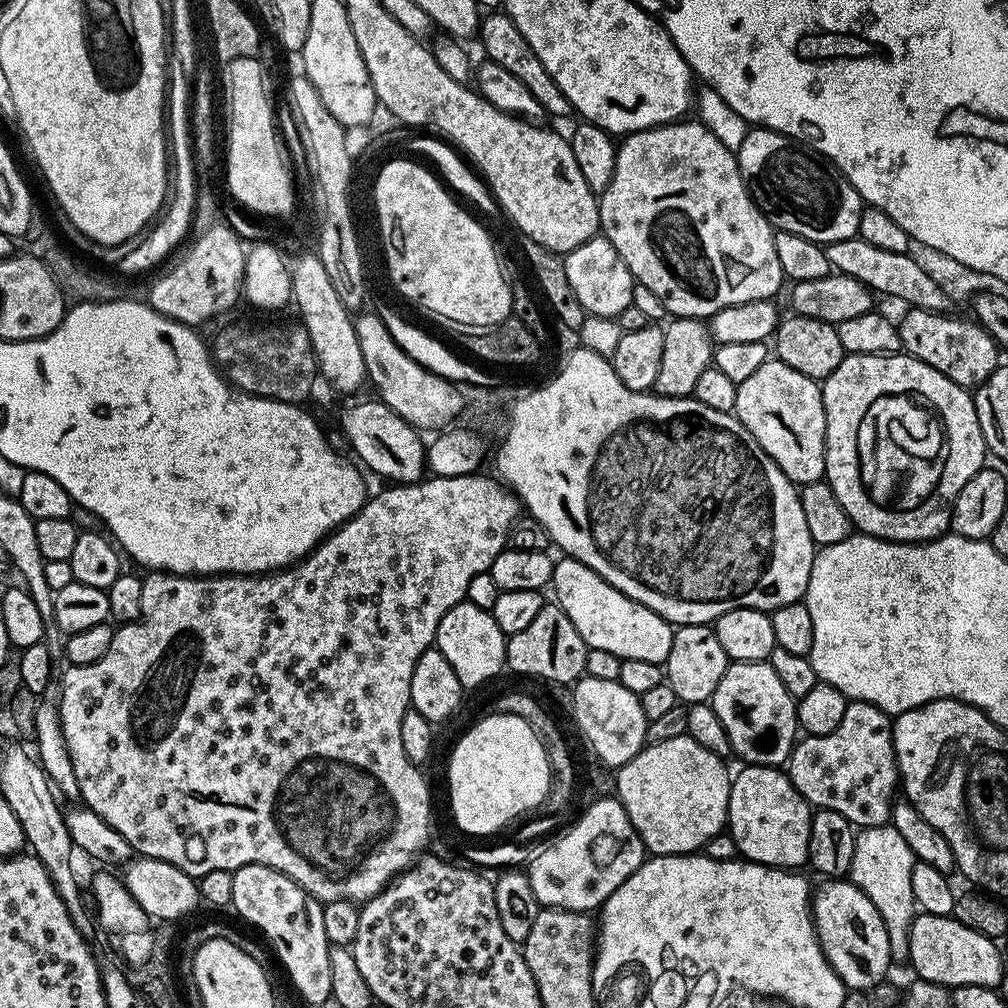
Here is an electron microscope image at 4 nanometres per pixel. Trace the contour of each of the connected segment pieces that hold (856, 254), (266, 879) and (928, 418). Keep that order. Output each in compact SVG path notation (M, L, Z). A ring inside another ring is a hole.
M857 235L849 240L827 245L824 253L828 259L828 267L833 273L862 282L881 297L898 295L911 304L911 307L931 312L948 312L951 304L954 304L953 297L943 293L937 283L908 256L907 252L894 254L891 250L878 250L878 246L870 246L870 242L860 239Z
M261 864L242 866L232 873L234 878L234 898L231 907L244 920L249 920L258 931L264 932L263 939L276 951L282 967L288 971L296 992L308 1004L324 1004L332 1000L332 983L330 982L330 954L328 939L326 938L326 926L322 926L322 914L324 913L321 901L314 899L298 882L294 882L286 874L282 874L273 868L267 868Z
M907 354L894 356L854 356L845 355L844 361L822 381L824 393L824 413L826 414L826 434L824 435L824 474L826 482L834 490L834 498L842 502L842 510L850 514L850 522L857 533L876 536L879 540L897 540L903 544L924 544L927 540L936 540L949 531L952 523L952 506L958 494L974 474L985 467L986 449L982 438L982 426L978 426L978 414L973 393L959 388L950 378L946 378L934 366L915 360Z

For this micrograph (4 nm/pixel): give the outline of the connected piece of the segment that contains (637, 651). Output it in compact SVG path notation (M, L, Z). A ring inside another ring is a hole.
M571 558L555 561L552 570L551 591L556 591L555 603L574 622L574 630L582 634L589 648L610 650L620 661L642 658L642 662L663 665L670 654L673 625L654 610L631 600L626 594L610 586L594 570Z

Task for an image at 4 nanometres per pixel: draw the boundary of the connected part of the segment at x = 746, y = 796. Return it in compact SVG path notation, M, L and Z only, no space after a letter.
M744 766L737 776L735 773L731 786L726 828L734 838L737 853L753 864L768 864L772 868L796 870L801 867L799 864L807 865L813 809L794 790L787 775L776 766Z

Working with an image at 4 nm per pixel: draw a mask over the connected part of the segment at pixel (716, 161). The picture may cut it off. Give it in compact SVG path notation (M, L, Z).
M688 122L657 124L656 127L647 128L641 132L627 133L619 141L614 162L614 178L610 178L610 186L606 186L606 190L599 193L598 196L600 232L604 239L612 243L614 250L618 250L622 262L626 262L626 266L630 270L633 281L646 286L646 290L652 291L658 298L658 302L662 302L665 313L671 314L673 317L710 318L715 312L726 306L754 302L755 300L772 300L775 297L775 292L780 288L780 283L785 283L786 280L782 266L778 262L778 250L774 250L776 232L746 190L746 186L742 182L742 174L736 165L734 153L726 146L722 146L722 142L718 142L718 138L714 138L714 134L710 134L710 130L705 124L684 123Z

